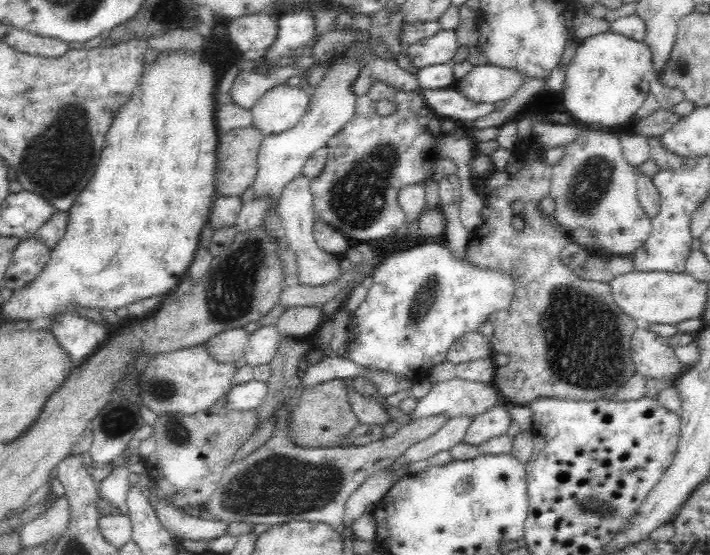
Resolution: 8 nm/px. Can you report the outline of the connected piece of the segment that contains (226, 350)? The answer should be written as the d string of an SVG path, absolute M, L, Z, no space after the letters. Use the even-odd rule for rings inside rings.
M240 327L216 334L205 346L210 356L218 363L243 364L248 342L248 332L244 327Z

